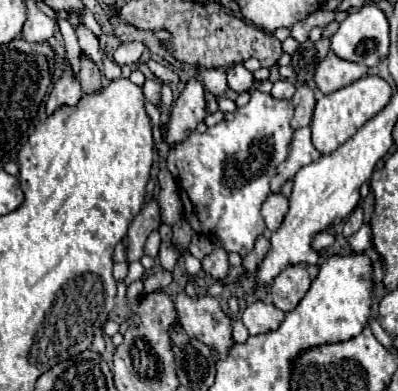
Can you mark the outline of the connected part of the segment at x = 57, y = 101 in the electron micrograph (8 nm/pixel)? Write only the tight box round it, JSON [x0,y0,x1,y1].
[46,64,82,114]

